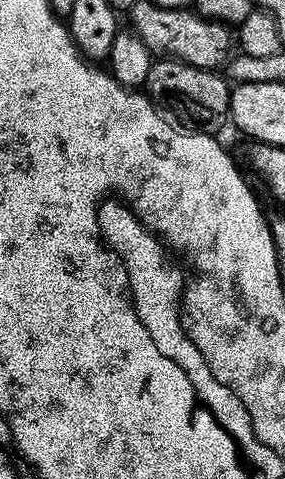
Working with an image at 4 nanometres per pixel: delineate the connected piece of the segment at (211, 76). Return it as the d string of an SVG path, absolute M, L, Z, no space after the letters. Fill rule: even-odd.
M158 58L148 70L144 91L155 105L161 106L171 117L179 116L187 129L218 134L222 127L227 127L230 119L231 90L227 77L218 75L222 74L209 68L188 66L183 60Z

